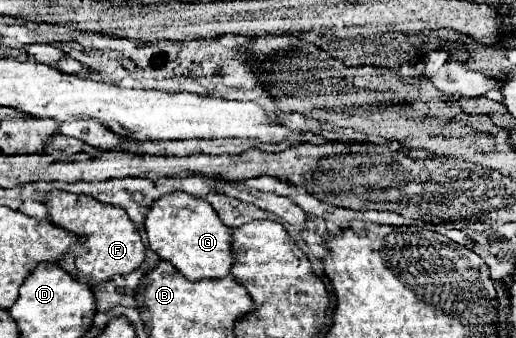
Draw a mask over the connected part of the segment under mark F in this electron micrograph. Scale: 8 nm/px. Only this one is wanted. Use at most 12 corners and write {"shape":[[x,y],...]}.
{"shape":[[45,194],[51,222],[77,242],[59,260],[97,286],[129,274],[145,246],[123,208]]}

